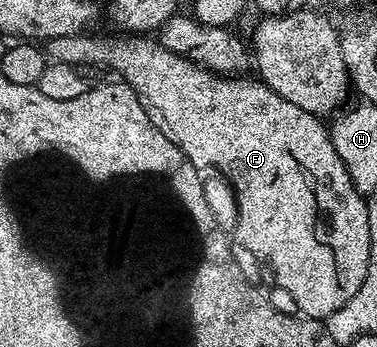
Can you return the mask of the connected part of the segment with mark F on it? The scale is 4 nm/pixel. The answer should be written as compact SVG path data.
M82 32L80 34L72 34L71 36L59 36L48 38L44 41L43 49L46 55L55 62L67 63L78 68L86 68L85 66L110 66L114 70L116 77L120 81L125 82L139 96L139 100L143 104L143 108L147 112L147 116L151 120L151 124L155 124L155 128L159 128L159 132L163 132L163 136L167 136L167 140L171 140L171 144L175 144L185 153L185 159L191 165L198 168L204 166L214 166L221 174L229 177L229 182L233 185L233 194L237 197L237 238L254 254L257 258L262 258L269 265L269 270L273 273L273 278L289 293L289 298L298 306L300 313L306 318L314 320L326 320L339 308L343 308L349 300L350 294L345 294L345 290L341 288L339 276L337 276L337 256L333 246L329 244L329 234L325 230L325 222L321 218L321 208L319 208L319 196L317 196L317 184L313 180L313 176L305 170L305 166L293 156L293 152L287 148L287 144L293 144L291 140L295 138L319 138L319 144L323 142L321 134L311 134L311 132L321 132L324 125L322 119L311 112L303 112L303 108L291 104L291 100L283 100L283 96L279 96L279 92L275 92L271 87L266 86L264 82L256 77L250 76L218 76L211 70L205 70L199 64L195 64L191 59L179 56L175 52L171 52L167 48L161 46L160 41L153 36L117 36L121 38L92 38L92 33Z

